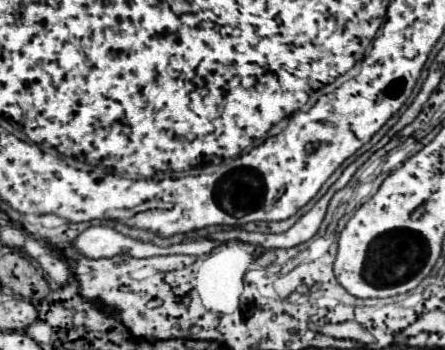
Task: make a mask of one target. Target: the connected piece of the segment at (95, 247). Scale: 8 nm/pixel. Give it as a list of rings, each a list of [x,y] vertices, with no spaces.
[[[89,226],[85,232],[79,234],[73,246],[87,258],[113,258],[117,254],[129,254],[133,258],[153,258],[161,254],[171,254],[171,246],[161,248],[151,242],[135,240],[117,232],[111,226]]]

